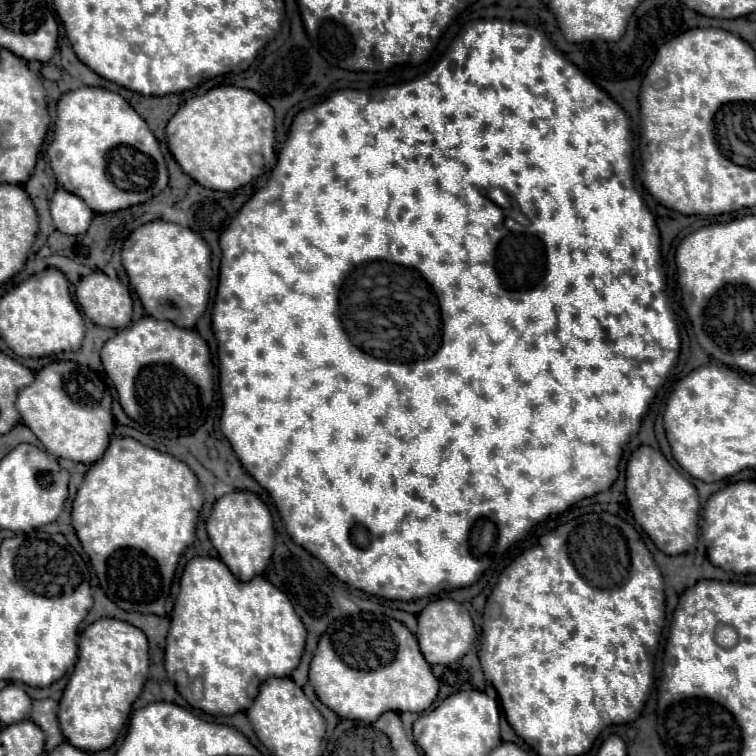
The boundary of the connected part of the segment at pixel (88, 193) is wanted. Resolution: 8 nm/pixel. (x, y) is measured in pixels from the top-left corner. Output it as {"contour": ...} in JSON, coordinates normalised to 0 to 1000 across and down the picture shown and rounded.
{"contour":[[[107,115],[78,131],[73,179],[62,205],[75,242],[115,266],[126,282],[152,282],[192,269],[224,239],[210,189],[192,157],[157,123],[134,115]]]}

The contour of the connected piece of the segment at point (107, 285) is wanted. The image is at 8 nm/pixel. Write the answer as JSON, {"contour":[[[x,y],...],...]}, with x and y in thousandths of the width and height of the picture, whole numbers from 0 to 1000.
{"contour":[[[126,358],[107,369],[99,390],[110,414],[123,427],[147,435],[163,435],[173,427],[173,388],[157,369],[147,369],[136,358]]]}

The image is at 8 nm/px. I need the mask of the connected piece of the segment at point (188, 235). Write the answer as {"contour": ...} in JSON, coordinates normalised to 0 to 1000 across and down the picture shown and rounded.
{"contour":[[[200,292],[179,303],[163,321],[163,353],[171,374],[181,385],[194,417],[229,425],[237,433],[255,435],[271,414],[279,385],[279,332],[266,311],[250,300],[221,292]]]}

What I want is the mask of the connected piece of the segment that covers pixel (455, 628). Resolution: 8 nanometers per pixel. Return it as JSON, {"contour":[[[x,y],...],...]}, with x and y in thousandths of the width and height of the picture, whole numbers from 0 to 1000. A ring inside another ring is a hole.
{"contour":[[[578,792],[578,795],[570,795],[557,811],[554,811],[554,832],[552,832],[552,848],[554,848],[554,856],[557,856],[557,864],[562,866],[562,874],[567,880],[594,880],[599,874],[604,874],[607,869],[612,869],[626,845],[628,845],[628,827],[626,827],[626,819],[620,813],[620,808],[599,795],[599,792]]]}

